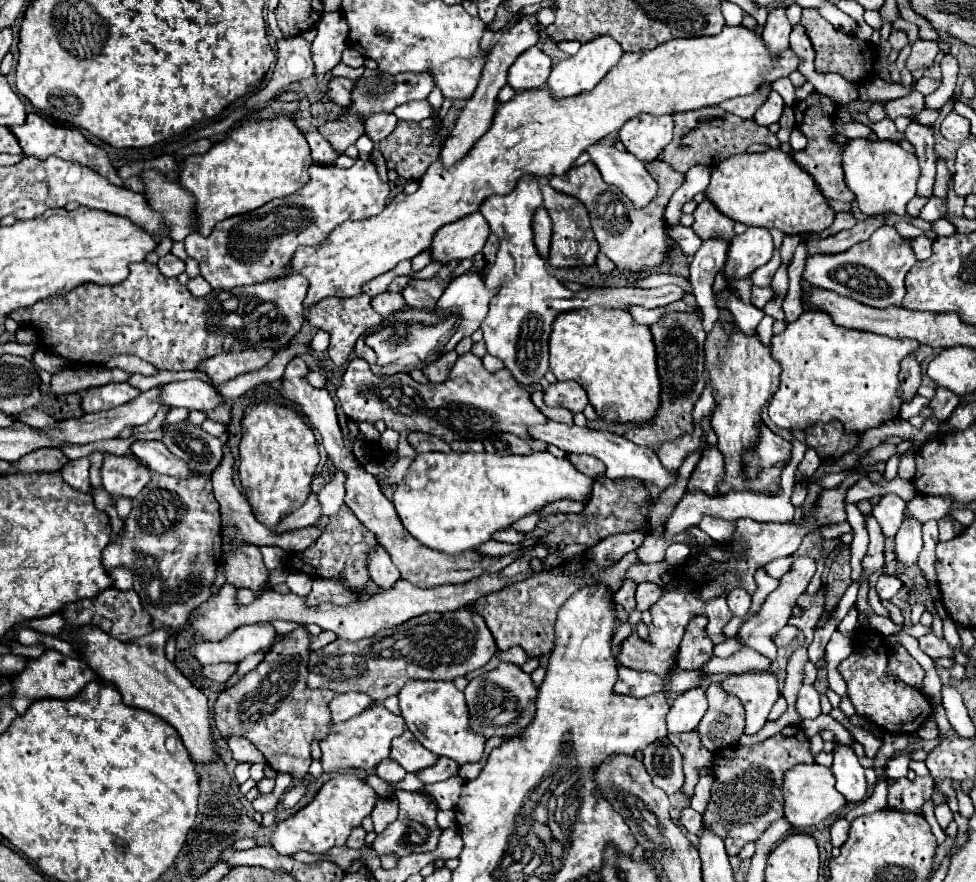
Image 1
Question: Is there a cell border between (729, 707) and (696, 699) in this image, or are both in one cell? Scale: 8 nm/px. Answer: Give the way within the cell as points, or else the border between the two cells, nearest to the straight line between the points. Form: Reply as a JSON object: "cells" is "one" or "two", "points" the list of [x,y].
{"cells":"two","points":[[696,730],[699,727],[699,722],[703,719],[703,716],[705,716],[708,710],[708,700],[705,687]]}

